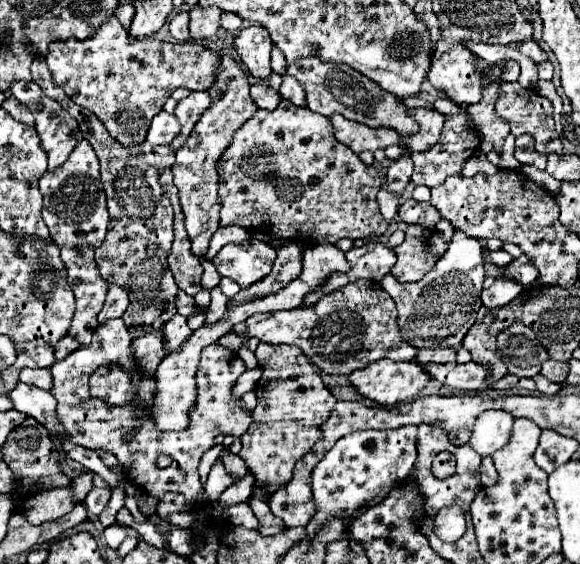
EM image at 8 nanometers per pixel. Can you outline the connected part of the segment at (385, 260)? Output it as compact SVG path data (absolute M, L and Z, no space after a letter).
M378 240L366 242L360 248L352 248L350 252L346 252L346 258L348 258L352 270L348 274L334 274L330 278L330 282L320 292L308 294L304 304L316 304L324 294L334 292L334 290L338 290L338 288L342 288L354 280L360 280L360 278L368 278L368 280L382 278L384 274L390 272L390 268L396 262L394 248L390 248Z

